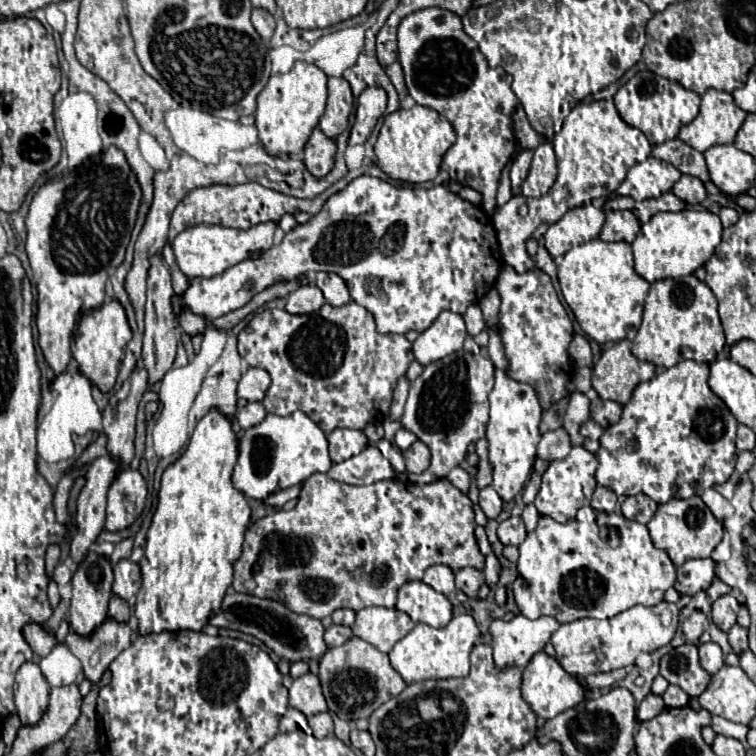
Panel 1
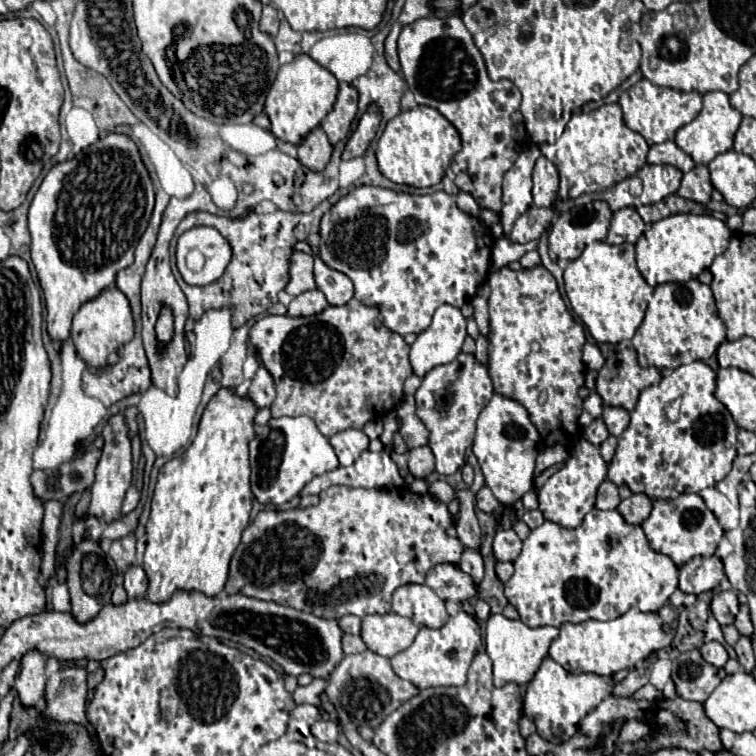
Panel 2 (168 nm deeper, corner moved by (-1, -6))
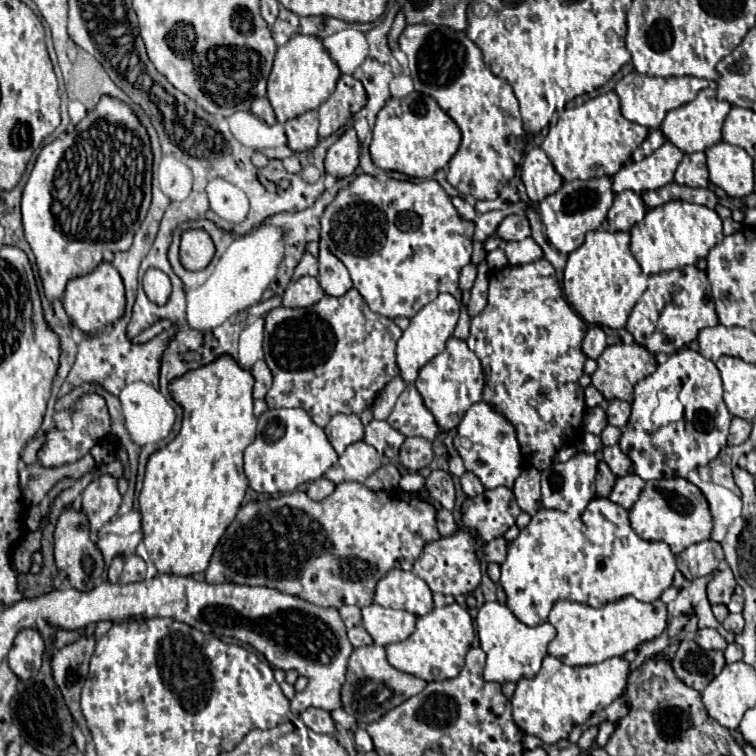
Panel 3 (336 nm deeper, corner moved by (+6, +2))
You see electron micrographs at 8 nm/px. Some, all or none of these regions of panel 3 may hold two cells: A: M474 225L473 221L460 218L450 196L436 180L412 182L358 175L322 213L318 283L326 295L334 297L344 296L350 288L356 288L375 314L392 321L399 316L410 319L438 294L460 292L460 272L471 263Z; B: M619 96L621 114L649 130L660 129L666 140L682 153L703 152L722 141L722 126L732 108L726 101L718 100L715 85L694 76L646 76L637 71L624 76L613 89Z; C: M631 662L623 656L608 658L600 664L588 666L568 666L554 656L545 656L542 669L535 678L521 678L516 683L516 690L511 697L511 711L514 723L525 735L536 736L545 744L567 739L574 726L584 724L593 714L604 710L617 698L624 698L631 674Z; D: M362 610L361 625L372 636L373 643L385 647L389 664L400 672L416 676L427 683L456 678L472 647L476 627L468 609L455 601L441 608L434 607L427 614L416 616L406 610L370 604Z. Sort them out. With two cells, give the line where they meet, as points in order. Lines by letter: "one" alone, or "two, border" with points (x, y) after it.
A: two, border (321, 242), (345, 266), (353, 286)
B: two, border (712, 84), (704, 87), (690, 101), (674, 107), (661, 120), (659, 128)
C: one
D: two, border (417, 617), (414, 629), (409, 635), (400, 641), (389, 643), (385, 647)

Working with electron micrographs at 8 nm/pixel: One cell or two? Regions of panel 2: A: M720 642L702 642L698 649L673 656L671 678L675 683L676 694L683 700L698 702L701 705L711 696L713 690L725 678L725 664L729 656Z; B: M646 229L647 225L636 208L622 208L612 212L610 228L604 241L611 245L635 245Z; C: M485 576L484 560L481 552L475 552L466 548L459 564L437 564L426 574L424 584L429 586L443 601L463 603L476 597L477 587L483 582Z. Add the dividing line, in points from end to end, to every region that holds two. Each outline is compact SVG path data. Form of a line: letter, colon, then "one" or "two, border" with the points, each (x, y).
A: two, border (698, 649), (700, 655), (706, 661), (723, 669)
B: one
C: two, border (458, 564), (468, 576), (476, 587)

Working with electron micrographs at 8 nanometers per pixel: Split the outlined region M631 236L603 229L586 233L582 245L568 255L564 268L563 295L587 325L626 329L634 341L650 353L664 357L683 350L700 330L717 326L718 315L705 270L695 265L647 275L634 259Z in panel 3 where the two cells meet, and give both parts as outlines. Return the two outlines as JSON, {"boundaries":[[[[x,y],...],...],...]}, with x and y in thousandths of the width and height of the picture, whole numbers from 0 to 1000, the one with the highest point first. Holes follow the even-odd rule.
{"boundaries":[[[[791,303],[776,307],[771,323],[753,335],[745,390],[776,430],[825,435],[839,403],[854,385],[858,364],[849,360],[839,343],[833,319],[832,308]]],[[[910,351],[858,364],[854,385],[833,413],[827,435],[839,444],[840,454],[868,471],[878,466],[877,471],[881,472],[921,450],[926,437],[948,431],[950,427],[935,360],[919,351]]]]}

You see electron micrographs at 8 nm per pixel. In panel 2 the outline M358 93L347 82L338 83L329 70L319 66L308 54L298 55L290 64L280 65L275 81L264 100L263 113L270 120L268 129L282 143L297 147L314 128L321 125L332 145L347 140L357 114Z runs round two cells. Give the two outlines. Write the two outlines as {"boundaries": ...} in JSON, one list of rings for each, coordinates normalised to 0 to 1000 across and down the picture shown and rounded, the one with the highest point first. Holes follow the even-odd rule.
{"boundaries":[[[[407,71],[394,73],[384,85],[370,86],[364,107],[352,123],[348,149],[357,159],[354,171],[370,188],[396,193],[403,180],[423,167],[430,153],[438,148],[446,124],[446,103]]],[[[447,110],[446,131],[438,148],[425,161],[425,169],[439,192],[459,185],[467,173],[464,165],[474,147],[472,134],[474,123],[466,111]]]]}

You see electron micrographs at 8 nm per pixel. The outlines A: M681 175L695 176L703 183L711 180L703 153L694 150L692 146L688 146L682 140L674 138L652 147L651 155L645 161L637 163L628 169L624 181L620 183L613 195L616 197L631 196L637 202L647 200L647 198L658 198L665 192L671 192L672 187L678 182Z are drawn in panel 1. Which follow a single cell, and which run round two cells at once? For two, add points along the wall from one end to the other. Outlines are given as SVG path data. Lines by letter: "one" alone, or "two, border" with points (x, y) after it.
A: two, border (650, 155), (669, 161), (681, 174)

